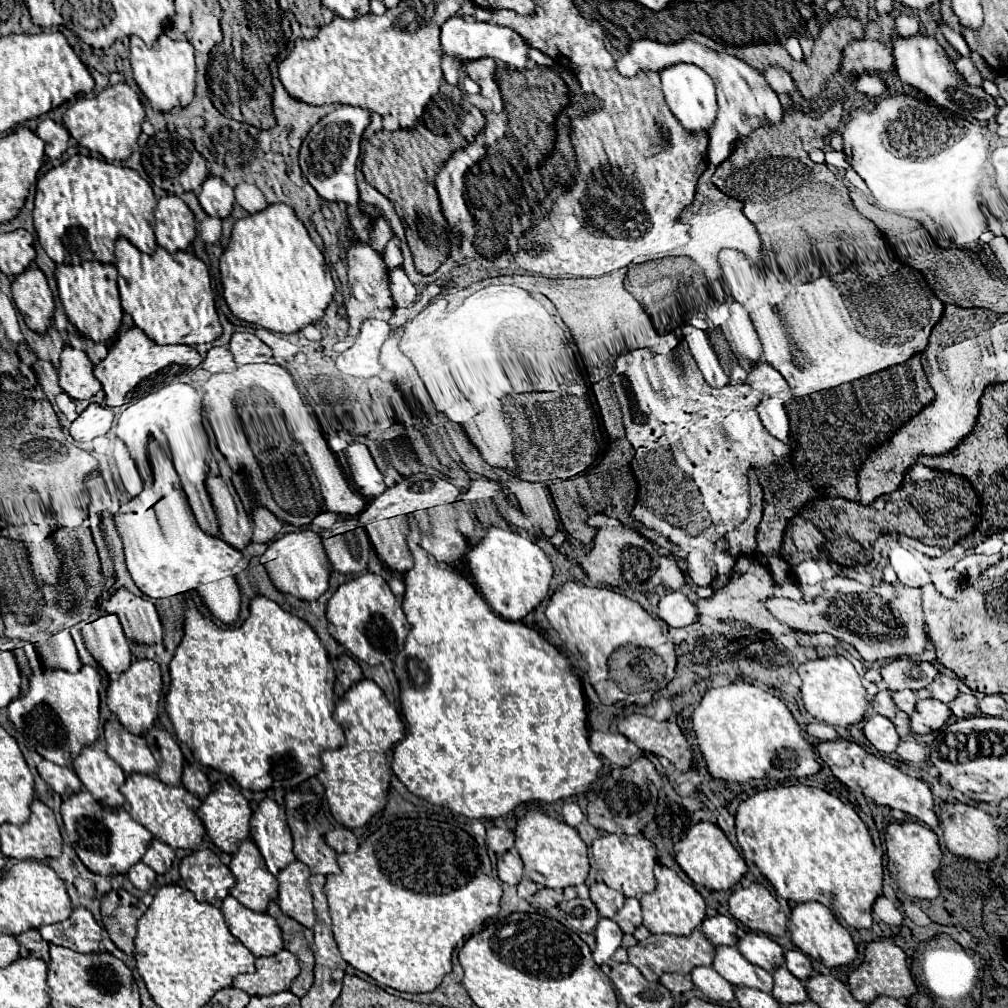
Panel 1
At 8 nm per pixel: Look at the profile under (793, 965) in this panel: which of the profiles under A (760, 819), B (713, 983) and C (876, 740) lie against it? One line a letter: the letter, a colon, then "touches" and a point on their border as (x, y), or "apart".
A: apart
B: apart
C: apart

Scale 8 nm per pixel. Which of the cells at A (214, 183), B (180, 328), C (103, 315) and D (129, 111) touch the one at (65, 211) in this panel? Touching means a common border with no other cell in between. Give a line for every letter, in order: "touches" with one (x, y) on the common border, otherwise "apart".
A: apart
B: touches (133, 245)
C: touches (98, 261)
D: touches (108, 161)

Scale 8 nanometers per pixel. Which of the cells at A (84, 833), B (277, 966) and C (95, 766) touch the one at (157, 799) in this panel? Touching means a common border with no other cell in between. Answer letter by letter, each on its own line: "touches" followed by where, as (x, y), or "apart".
A: touches (138, 822)
B: apart
C: touches (121, 792)

